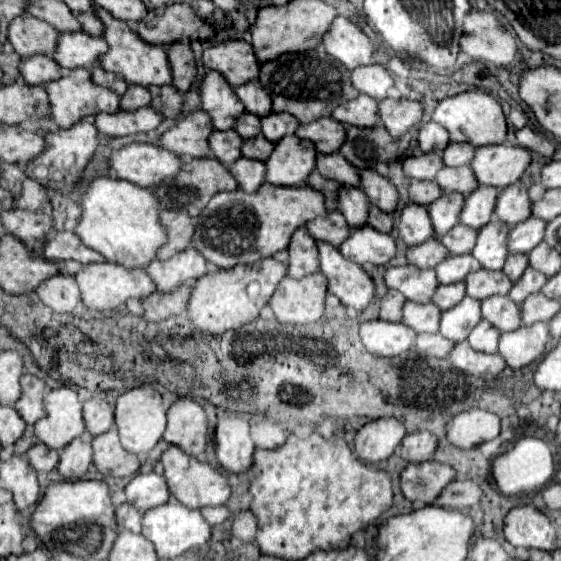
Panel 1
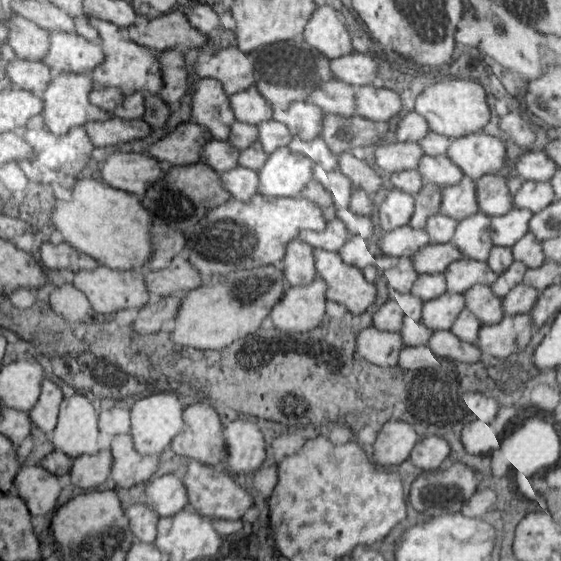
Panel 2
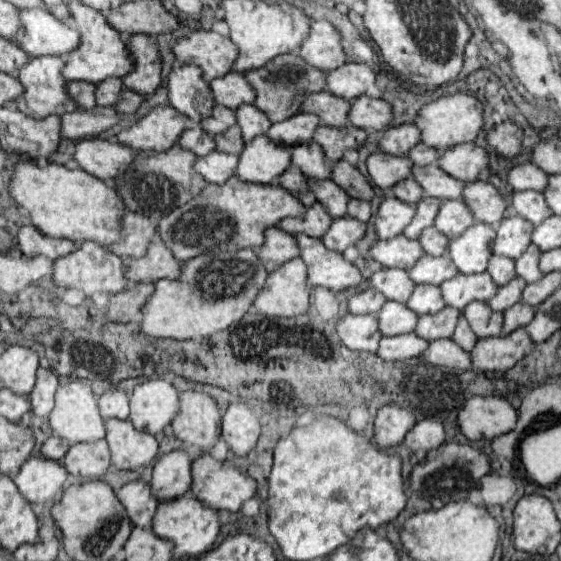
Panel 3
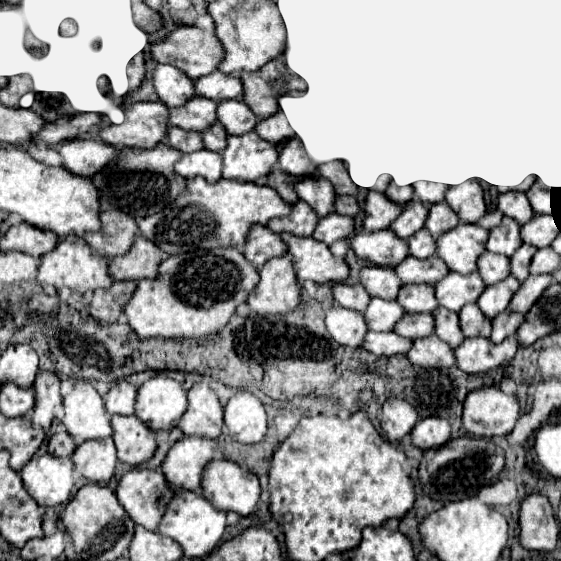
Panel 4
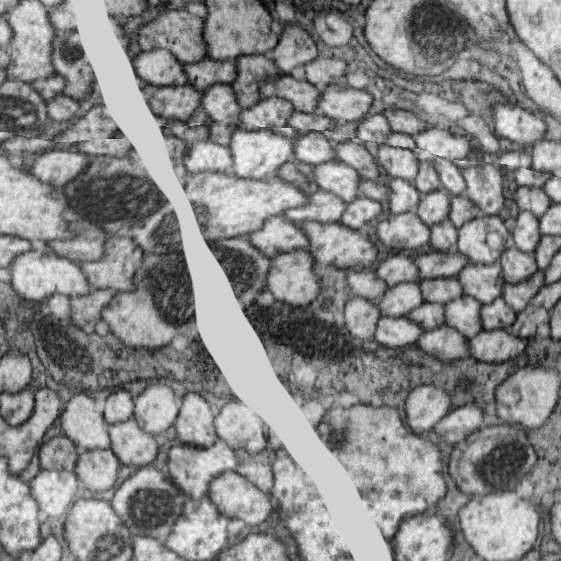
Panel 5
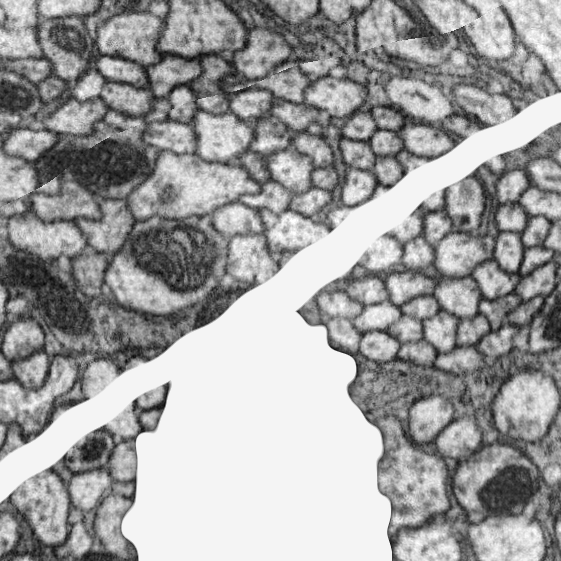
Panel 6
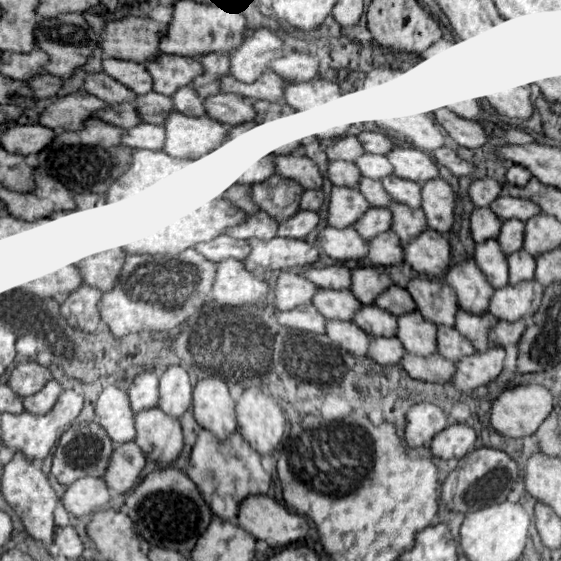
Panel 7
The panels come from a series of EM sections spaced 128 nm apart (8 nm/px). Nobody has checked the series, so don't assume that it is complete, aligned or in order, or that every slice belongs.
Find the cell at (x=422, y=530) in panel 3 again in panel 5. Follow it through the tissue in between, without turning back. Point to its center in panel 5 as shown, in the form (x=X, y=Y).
(x=500, y=529)

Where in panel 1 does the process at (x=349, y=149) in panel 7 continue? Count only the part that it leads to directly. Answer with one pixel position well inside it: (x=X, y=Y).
(x=433, y=138)

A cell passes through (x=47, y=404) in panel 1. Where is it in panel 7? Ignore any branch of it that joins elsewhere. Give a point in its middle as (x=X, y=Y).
(x=113, y=412)

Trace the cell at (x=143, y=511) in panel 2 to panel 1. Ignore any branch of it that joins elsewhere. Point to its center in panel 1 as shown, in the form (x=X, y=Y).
(x=127, y=516)

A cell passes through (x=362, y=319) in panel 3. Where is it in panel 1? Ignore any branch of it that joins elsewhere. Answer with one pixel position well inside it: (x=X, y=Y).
(x=388, y=339)

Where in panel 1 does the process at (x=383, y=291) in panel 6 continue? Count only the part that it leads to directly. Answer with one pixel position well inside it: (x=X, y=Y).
(x=418, y=285)

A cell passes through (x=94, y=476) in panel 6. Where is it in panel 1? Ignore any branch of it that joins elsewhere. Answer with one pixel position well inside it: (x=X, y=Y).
(x=17, y=476)

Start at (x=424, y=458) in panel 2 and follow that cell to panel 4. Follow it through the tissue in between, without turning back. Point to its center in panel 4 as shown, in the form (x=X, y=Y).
(x=430, y=433)

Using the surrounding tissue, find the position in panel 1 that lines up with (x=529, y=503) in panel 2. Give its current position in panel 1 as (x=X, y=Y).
(x=521, y=492)

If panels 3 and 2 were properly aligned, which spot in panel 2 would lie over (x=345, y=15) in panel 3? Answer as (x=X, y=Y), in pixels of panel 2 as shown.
(x=337, y=4)

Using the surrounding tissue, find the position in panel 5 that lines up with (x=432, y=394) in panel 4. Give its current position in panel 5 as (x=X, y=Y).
(x=460, y=387)

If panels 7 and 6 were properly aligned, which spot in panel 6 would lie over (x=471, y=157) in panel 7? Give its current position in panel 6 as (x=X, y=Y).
(x=470, y=127)

